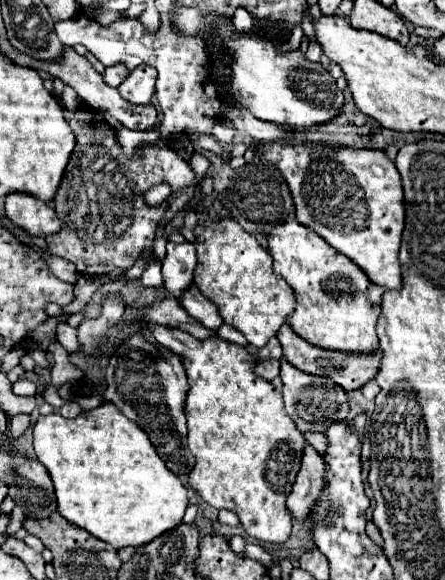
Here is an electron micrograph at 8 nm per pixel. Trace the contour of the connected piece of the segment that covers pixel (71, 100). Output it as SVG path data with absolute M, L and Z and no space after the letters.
M65 86L62 93L63 104L70 111L74 111L79 106L78 95L73 88Z

